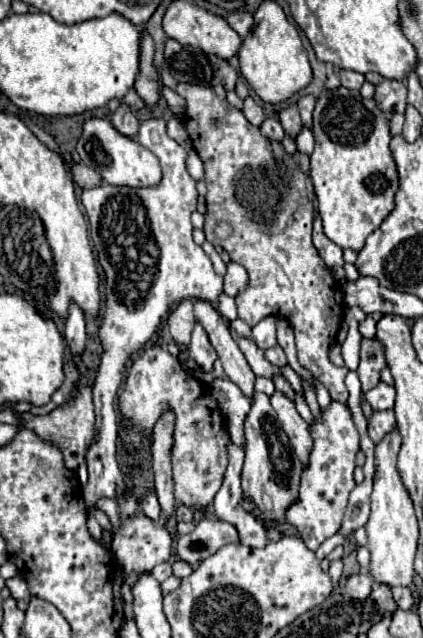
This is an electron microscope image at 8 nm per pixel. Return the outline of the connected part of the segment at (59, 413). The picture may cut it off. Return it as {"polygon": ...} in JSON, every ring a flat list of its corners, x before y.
{"polygon":[[92,387,80,389,76,397,72,397,64,407,54,409,50,415,32,415,22,413,22,429,32,429,38,437,44,437,46,441,56,441,64,453,64,463,68,469,78,469,80,463,84,463,86,451,92,445,92,439,96,435,94,429,94,403,92,403]]}

